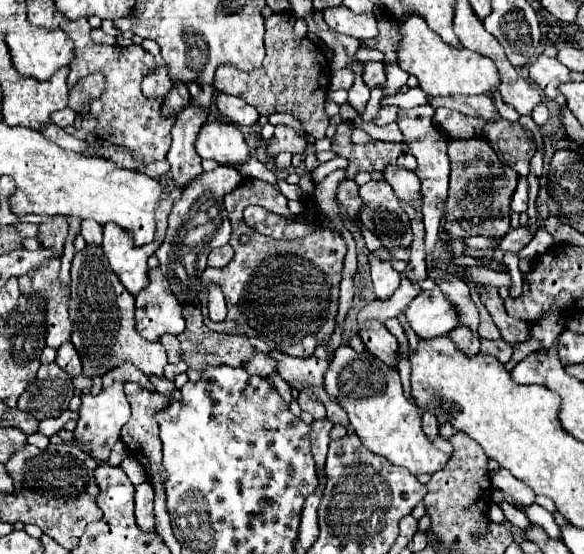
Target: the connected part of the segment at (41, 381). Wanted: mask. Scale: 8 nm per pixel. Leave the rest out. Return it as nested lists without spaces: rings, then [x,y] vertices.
[[[55,362],[43,364],[37,370],[35,380],[21,394],[17,408],[33,414],[37,420],[59,418],[73,398],[73,382],[65,370]]]

